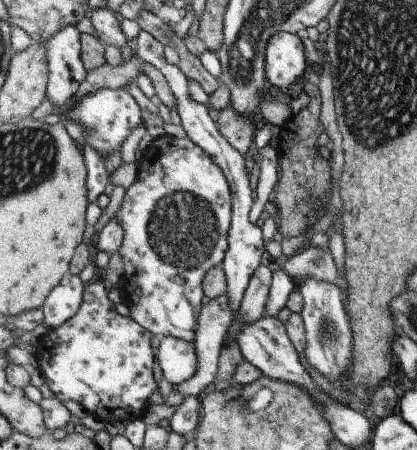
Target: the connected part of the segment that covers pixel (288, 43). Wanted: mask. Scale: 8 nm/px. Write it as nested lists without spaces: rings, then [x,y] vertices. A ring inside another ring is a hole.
[[[278,31],[269,39],[265,54],[265,71],[269,83],[278,89],[281,85],[291,85],[305,71],[303,46],[297,34]]]

